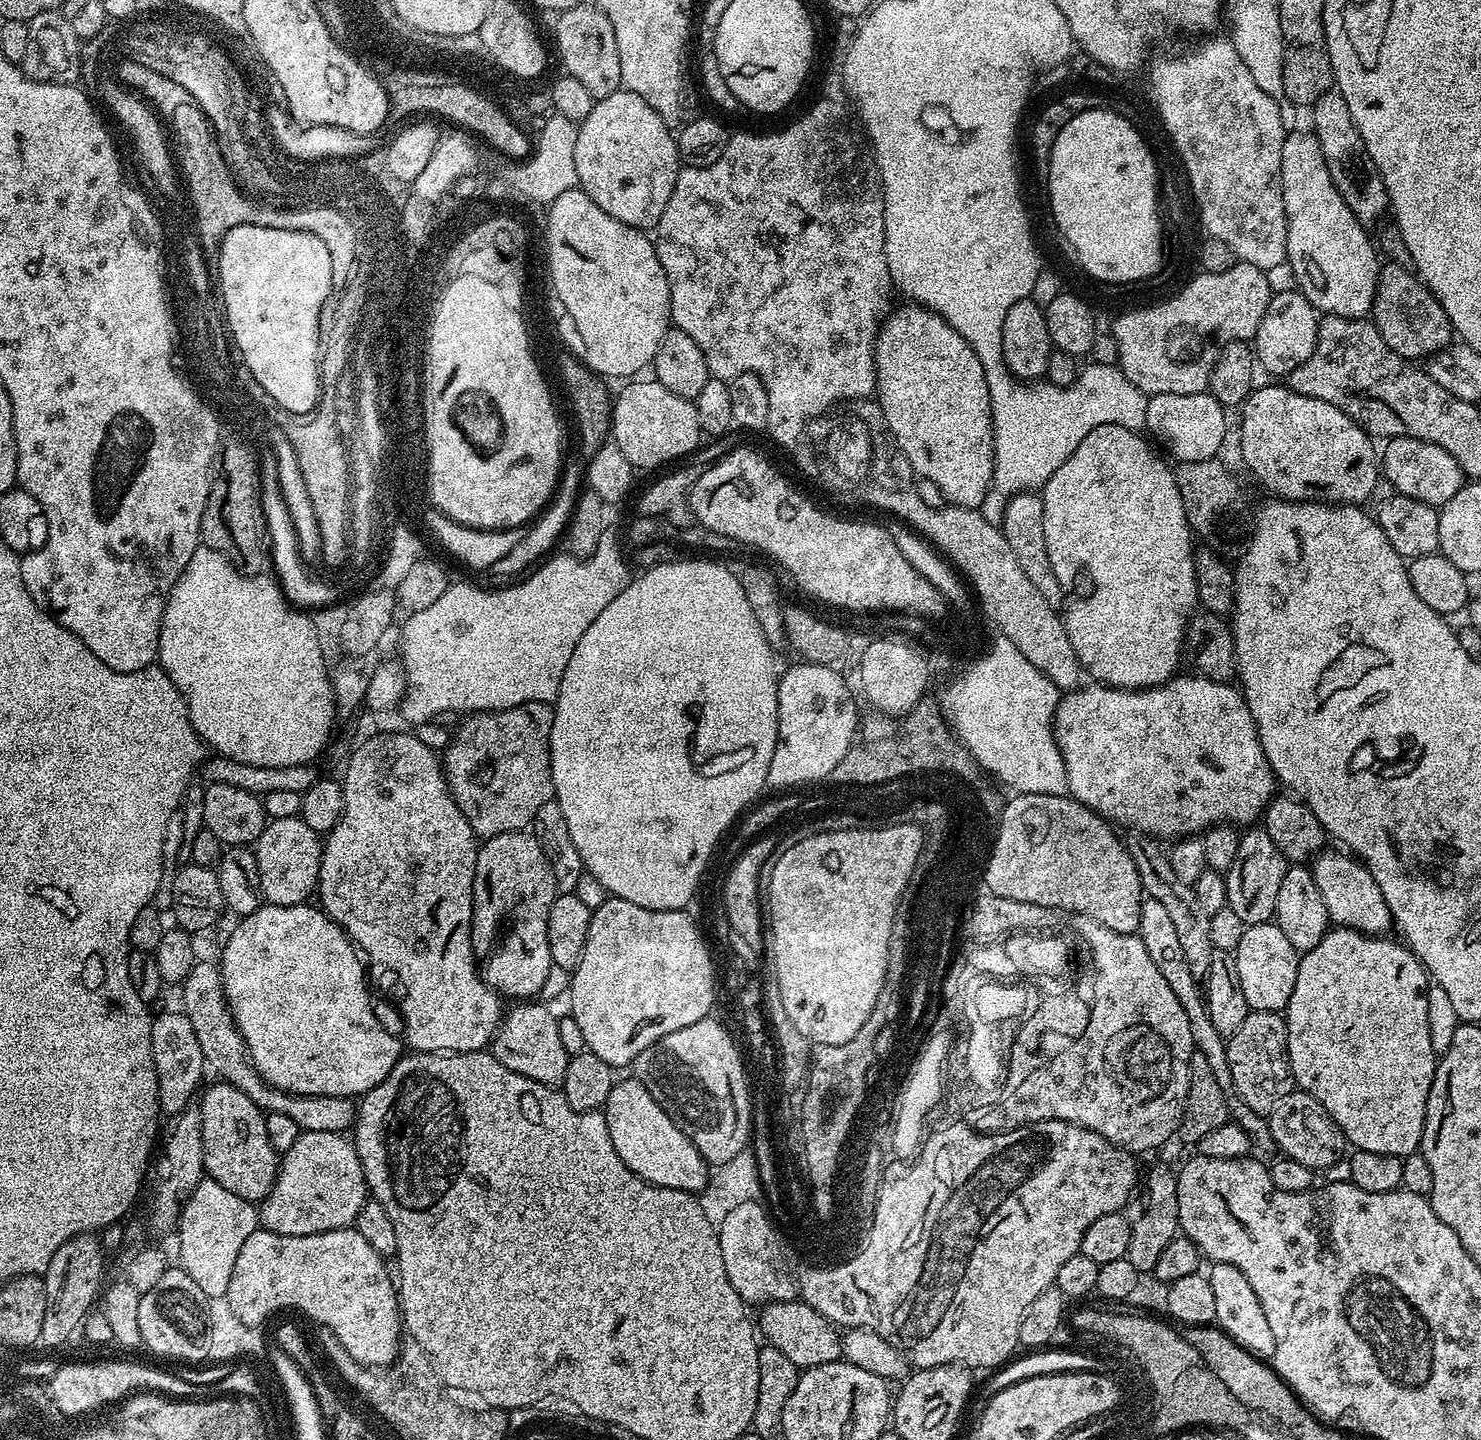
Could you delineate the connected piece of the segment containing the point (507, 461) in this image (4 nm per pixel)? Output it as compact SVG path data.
M471 276L464 277L448 292L444 292L444 300L436 307L436 324L430 326L430 350L428 351L428 436L430 437L430 504L451 518L454 522L466 527L505 530L519 529L527 525L533 518L540 516L546 505L552 500L561 478L562 462L560 455L564 452L564 436L560 433L560 416L552 405L552 396L548 393L548 384L536 365L537 354L529 351L524 337L524 328L520 328L520 320L504 308L504 303L496 297L496 290L486 290L484 281L475 280Z

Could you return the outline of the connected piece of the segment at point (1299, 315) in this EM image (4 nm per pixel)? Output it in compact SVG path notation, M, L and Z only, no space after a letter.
M1300 291L1273 294L1254 337L1254 355L1259 367L1263 371L1265 368L1272 378L1287 377L1289 372L1302 366L1310 354L1314 354L1319 329L1316 307Z

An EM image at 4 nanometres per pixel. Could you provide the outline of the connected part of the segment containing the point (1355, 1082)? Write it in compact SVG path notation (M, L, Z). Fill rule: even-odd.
M1339 926L1333 927L1322 938L1322 942L1318 942L1318 946L1314 946L1309 952L1303 953L1300 958L1300 965L1298 966L1298 982L1294 982L1294 994L1290 994L1290 1002L1286 1009L1286 1019L1288 1021L1288 1061L1292 1067L1292 1078L1295 1087L1301 1092L1310 1094L1322 1107L1326 1110L1326 1114L1330 1114L1330 1118L1335 1124L1344 1132L1344 1139L1353 1149L1356 1150L1370 1150L1374 1154L1394 1154L1401 1158L1409 1156L1410 1153L1417 1151L1420 1146L1420 1139L1424 1133L1424 1119L1426 1118L1426 1102L1430 1098L1430 1086L1434 1082L1434 1074L1436 1073L1436 1066L1438 1063L1438 1048L1432 1045L1432 1016L1428 1013L1428 984L1430 988L1430 977L1420 959L1416 957L1416 953L1411 948L1405 946L1403 943L1395 944L1394 941L1388 940L1392 938L1385 938L1384 936L1368 936L1364 932L1355 932L1353 928L1342 928Z

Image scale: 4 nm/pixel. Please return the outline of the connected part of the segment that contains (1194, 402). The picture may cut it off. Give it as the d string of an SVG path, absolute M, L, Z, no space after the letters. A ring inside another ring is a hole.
M1200 391L1194 395L1160 394L1149 397L1147 431L1151 431L1178 462L1211 460L1226 436L1226 410L1212 394Z

